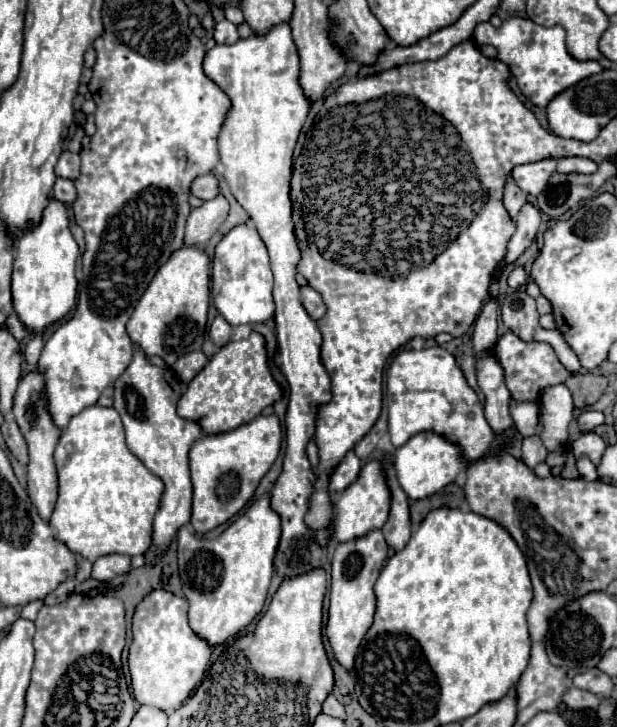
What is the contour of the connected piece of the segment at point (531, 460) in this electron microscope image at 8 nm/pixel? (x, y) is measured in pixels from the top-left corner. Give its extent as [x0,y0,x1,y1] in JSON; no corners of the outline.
[523,435,547,469]

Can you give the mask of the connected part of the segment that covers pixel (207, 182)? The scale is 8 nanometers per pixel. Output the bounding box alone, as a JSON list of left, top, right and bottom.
[191,173,221,199]

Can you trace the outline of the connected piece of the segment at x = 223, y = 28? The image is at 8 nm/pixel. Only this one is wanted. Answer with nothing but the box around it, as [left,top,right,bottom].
[215,19,239,45]

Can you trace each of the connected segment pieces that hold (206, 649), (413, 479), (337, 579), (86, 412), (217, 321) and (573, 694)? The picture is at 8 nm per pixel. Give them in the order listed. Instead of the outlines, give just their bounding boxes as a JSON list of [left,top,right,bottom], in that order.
[[129,589,211,711],[393,431,465,499],[327,531,389,673],[49,405,163,561],[209,315,231,347],[563,687,601,709]]

